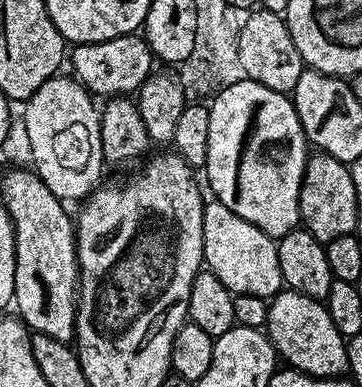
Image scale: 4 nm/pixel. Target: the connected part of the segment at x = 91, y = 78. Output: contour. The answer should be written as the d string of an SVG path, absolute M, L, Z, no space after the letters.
M142 33L122 34L113 40L104 42L85 42L74 47L70 51L69 66L73 71L73 77L92 95L99 96L131 96L153 73L153 55L147 39Z

